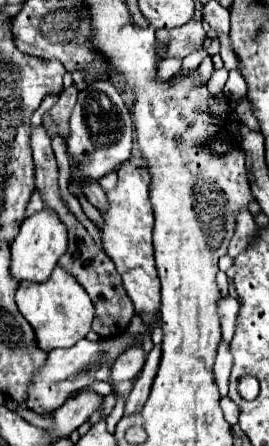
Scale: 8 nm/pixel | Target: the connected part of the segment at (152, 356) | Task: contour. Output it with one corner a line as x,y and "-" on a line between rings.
153,346
153,350
147,354
147,362
145,362
141,374
137,376
137,380
133,384
129,402
125,404
127,414
139,412
139,408
145,404
149,390
151,390
151,384
153,384
153,378
155,378
157,368
159,368
159,360
161,360
161,346

